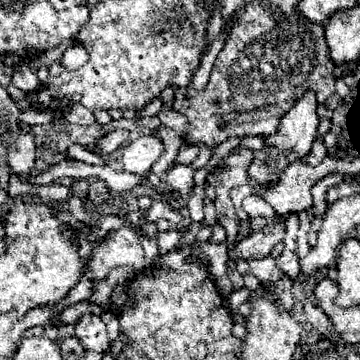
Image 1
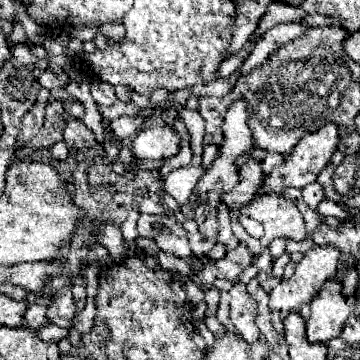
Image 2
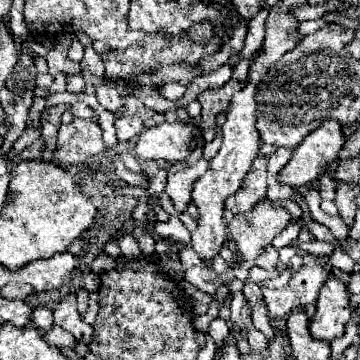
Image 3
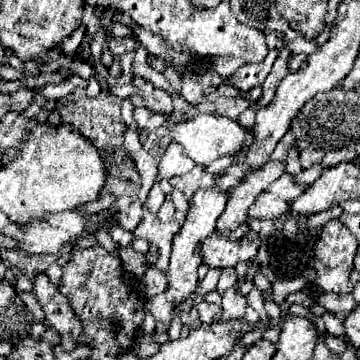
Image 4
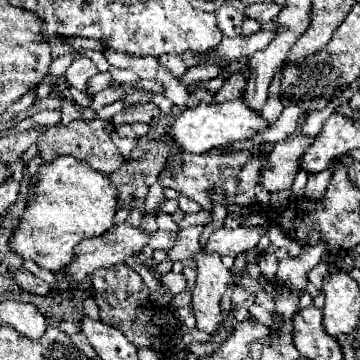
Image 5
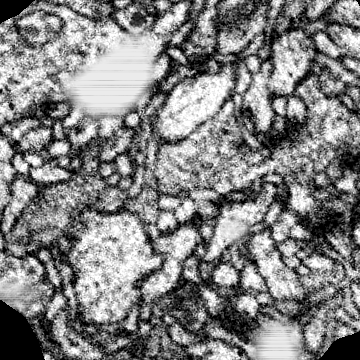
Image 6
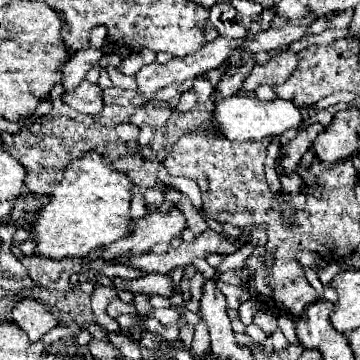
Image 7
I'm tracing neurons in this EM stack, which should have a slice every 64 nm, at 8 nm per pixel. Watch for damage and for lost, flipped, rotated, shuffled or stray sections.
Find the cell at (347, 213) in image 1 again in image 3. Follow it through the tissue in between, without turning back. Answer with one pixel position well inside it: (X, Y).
(303, 289)

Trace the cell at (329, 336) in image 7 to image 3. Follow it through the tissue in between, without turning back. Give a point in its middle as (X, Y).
(314, 357)

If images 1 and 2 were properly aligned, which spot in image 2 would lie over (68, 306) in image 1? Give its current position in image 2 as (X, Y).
(39, 272)

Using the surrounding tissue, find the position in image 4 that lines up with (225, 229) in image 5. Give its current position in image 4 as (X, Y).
(209, 240)

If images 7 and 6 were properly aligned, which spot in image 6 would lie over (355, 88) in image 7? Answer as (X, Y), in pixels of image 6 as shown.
(278, 8)

